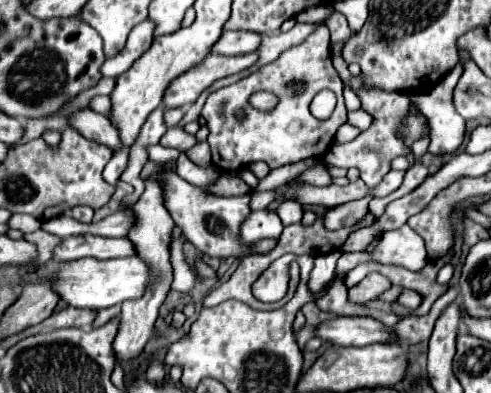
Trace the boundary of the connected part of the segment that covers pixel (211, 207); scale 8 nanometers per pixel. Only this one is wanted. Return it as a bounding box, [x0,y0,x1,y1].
[158,170,276,258]

